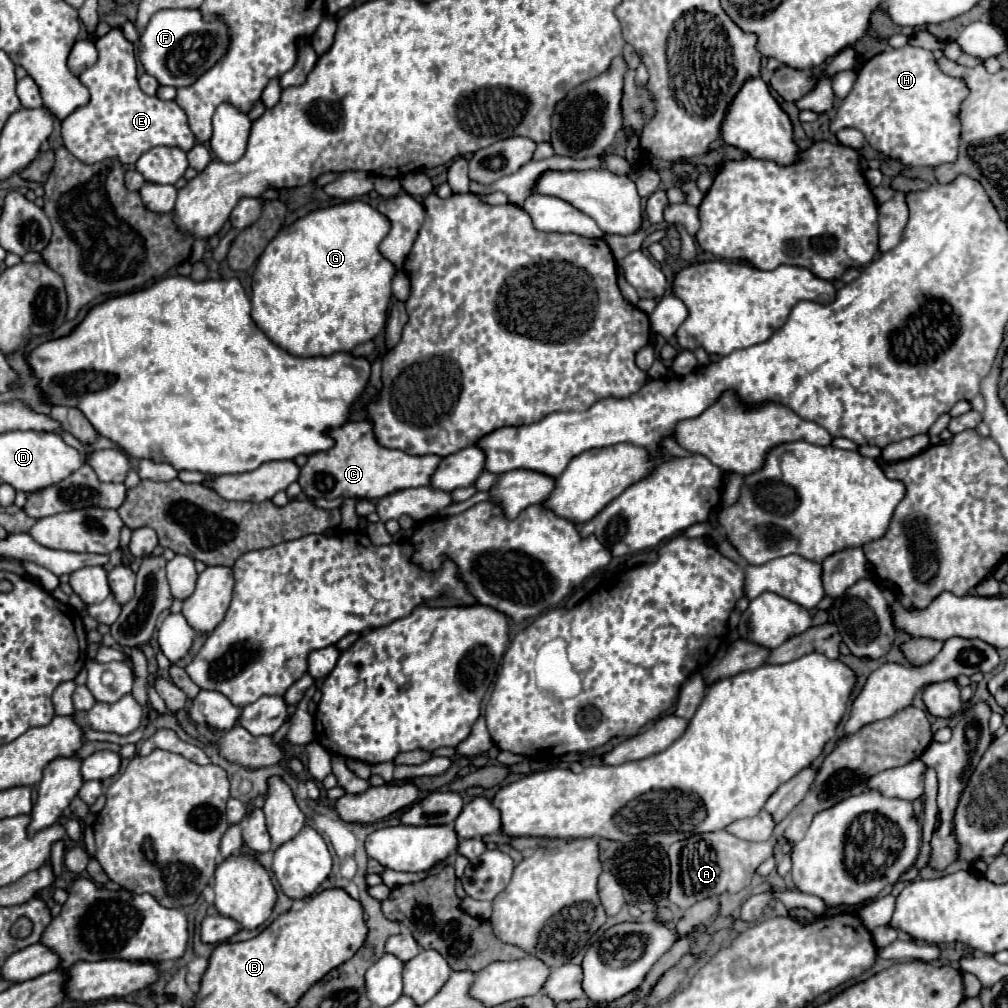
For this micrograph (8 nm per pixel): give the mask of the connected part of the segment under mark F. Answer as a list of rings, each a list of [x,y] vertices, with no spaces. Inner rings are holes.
[[[161,10],[157,12],[139,38],[139,62],[145,72],[155,76],[163,86],[189,86],[197,76],[207,72],[229,44],[229,28],[225,22],[205,22],[199,10]]]

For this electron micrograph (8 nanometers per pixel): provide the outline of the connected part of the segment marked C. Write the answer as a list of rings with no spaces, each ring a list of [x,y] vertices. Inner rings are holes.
[[[347,422],[345,426],[331,432],[335,446],[327,452],[311,454],[307,464],[301,468],[299,486],[311,500],[315,498],[365,498],[377,500],[387,494],[431,486],[431,476],[437,470],[441,456],[411,456],[403,450],[389,450],[381,446],[373,432],[373,422]]]

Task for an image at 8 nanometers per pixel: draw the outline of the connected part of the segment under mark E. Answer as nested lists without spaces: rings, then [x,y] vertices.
[[[113,28],[107,36],[99,38],[95,46],[99,60],[79,76],[81,84],[89,90],[91,100],[61,122],[65,148],[85,164],[95,164],[105,158],[115,158],[121,164],[135,164],[155,146],[189,152],[195,146],[195,136],[187,126],[185,112],[175,102],[163,102],[157,96],[141,92],[133,44],[125,40],[121,28]]]

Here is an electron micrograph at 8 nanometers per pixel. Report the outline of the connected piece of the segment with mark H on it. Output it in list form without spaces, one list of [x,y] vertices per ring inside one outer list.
[[[907,44],[899,50],[895,48],[885,50],[863,64],[851,94],[837,108],[837,114],[831,122],[831,130],[837,132],[841,128],[857,128],[859,132],[863,132],[865,142],[871,148],[883,152],[885,156],[899,160],[905,166],[937,168],[941,164],[957,160],[959,136],[961,136],[959,108],[967,96],[969,96],[969,86],[965,84],[963,78],[953,78],[943,74],[937,68],[933,52]]]

